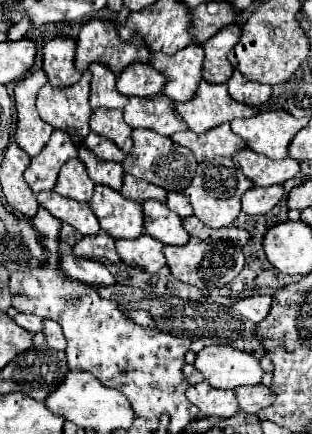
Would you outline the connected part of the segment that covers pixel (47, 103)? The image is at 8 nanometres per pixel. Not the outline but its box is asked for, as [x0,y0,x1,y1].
[37,71,91,139]

